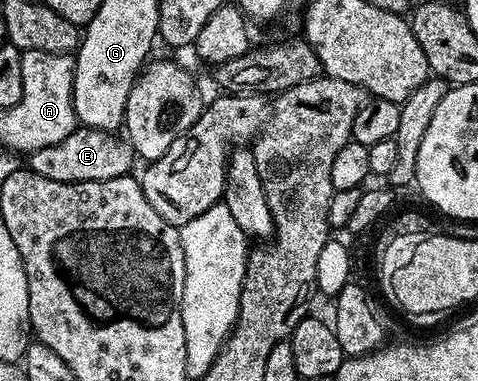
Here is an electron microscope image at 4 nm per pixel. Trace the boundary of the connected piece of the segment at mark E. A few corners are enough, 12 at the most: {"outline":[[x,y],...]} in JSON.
{"outline":[[76,127],[26,158],[37,175],[108,181],[132,172],[131,142]]}

